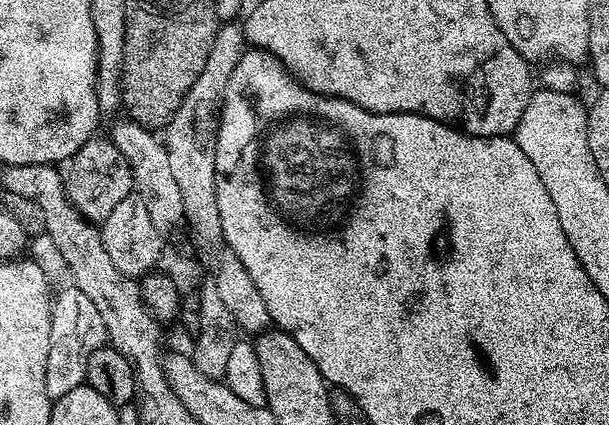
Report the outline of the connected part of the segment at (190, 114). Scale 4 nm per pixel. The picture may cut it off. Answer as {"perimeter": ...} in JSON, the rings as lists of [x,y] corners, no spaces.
{"perimeter":[[[226,22],[214,35],[212,50],[204,68],[192,83],[187,96],[180,102],[179,109],[171,117],[164,128],[164,143],[173,177],[180,186],[183,198],[185,223],[190,223],[190,232],[198,236],[202,244],[209,240],[218,240],[222,234],[220,216],[214,197],[214,140],[218,137],[218,117],[222,111],[222,95],[228,86],[228,78],[232,70],[236,70],[236,62],[240,62],[247,47],[246,33],[238,22]]]}

